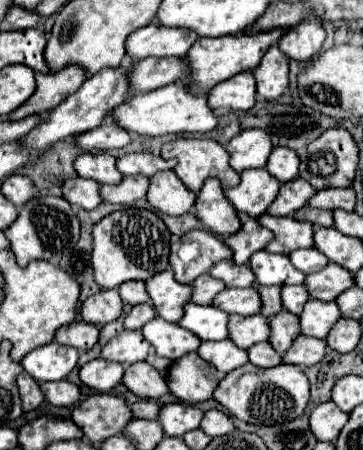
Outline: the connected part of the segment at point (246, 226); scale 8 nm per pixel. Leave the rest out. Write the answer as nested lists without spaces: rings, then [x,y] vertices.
[[[240,214],[242,226],[236,234],[230,234],[224,238],[224,244],[232,250],[232,260],[236,264],[248,264],[250,256],[258,250],[262,250],[274,236],[268,228],[262,228],[256,218],[250,218],[246,214]]]

